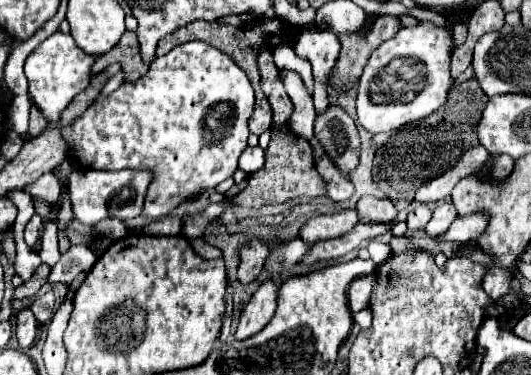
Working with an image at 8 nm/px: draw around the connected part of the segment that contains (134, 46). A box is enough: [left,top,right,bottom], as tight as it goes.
[93,32,149,82]

